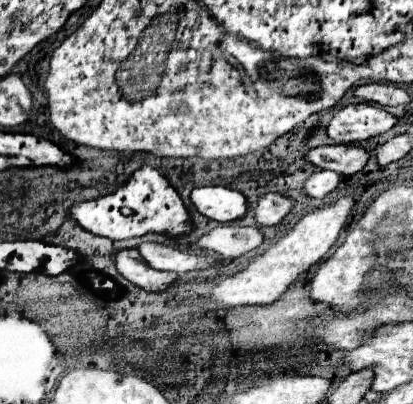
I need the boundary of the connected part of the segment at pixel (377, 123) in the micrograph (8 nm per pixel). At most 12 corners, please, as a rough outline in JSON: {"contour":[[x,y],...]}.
{"contour":[[351,104],[327,134],[353,144],[391,130],[397,118],[375,104]]}

